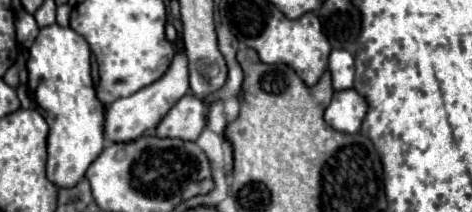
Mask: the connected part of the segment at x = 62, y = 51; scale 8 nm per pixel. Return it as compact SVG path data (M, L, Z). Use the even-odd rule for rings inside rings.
M47 25L41 27L35 43L29 49L29 89L37 105L45 111L49 123L47 141L47 179L57 189L71 189L83 177L87 167L101 155L105 147L103 119L105 105L97 99L91 77L91 49L87 41L69 27Z

